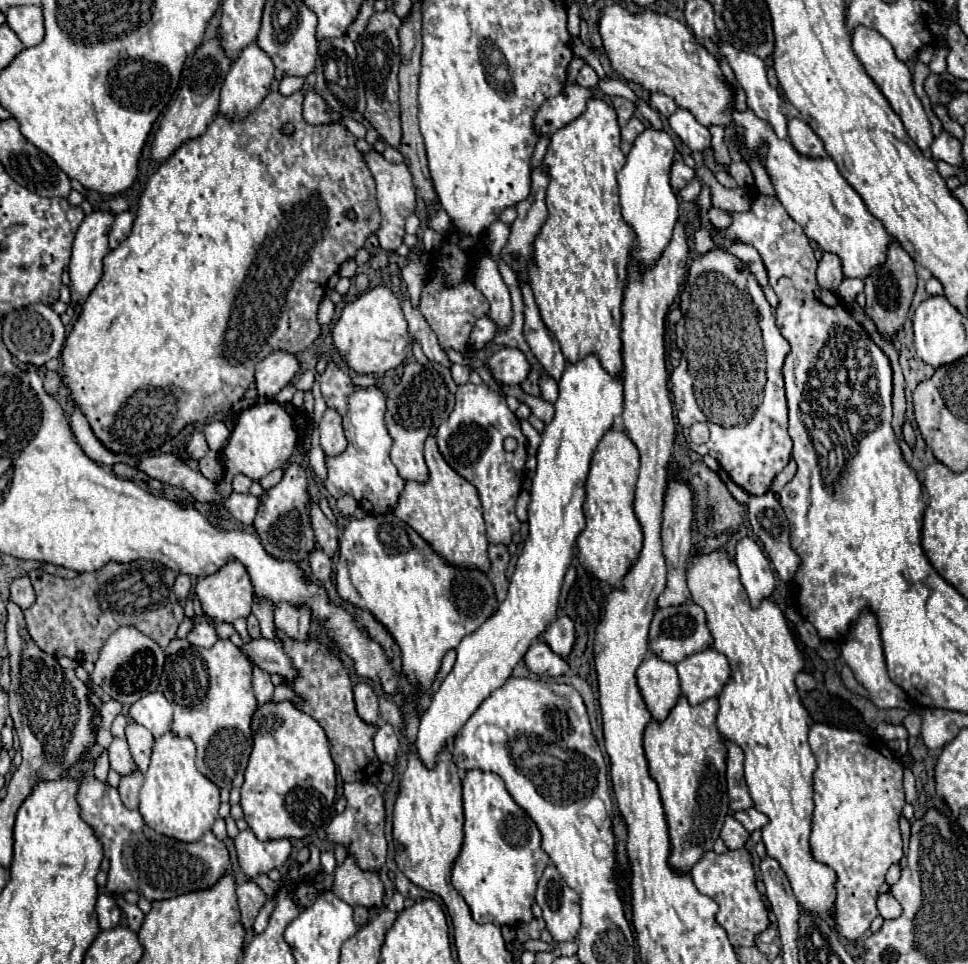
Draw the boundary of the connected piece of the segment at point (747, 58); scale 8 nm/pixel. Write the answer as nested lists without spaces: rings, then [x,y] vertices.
[[[719,44],[719,54],[727,58],[729,66],[733,68],[737,82],[743,86],[747,94],[747,106],[755,108],[763,120],[771,120],[771,126],[775,128],[777,136],[787,138],[787,118],[781,114],[779,104],[779,92],[769,86],[767,82],[767,72],[763,66],[763,60],[733,48],[731,44]]]

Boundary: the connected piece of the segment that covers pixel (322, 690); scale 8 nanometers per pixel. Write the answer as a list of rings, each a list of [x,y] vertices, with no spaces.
[[[277,630],[277,640],[281,642],[283,650],[291,658],[293,668],[299,672],[299,676],[293,682],[285,680],[285,684],[289,684],[297,692],[297,696],[305,698],[305,702],[295,702],[295,706],[307,712],[325,730],[329,746],[331,746],[333,762],[337,764],[343,780],[345,782],[365,780],[365,782],[377,784],[379,772],[381,772],[381,762],[373,750],[373,736],[377,726],[371,726],[359,720],[355,712],[355,702],[353,702],[353,684],[349,680],[349,674],[345,672],[343,662],[335,654],[331,654],[329,646],[321,642],[321,638],[307,640],[307,642],[283,640],[283,636],[279,636],[279,630]]]

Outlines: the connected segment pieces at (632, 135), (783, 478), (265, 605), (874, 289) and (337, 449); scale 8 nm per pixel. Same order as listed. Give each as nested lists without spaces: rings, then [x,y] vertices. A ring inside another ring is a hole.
[[[631,118],[629,124],[621,130],[621,150],[623,150],[625,154],[629,154],[635,138],[637,138],[643,130],[645,130],[645,124],[643,124],[641,120],[637,120],[637,118]]]
[[[789,460],[789,464],[775,476],[775,480],[771,484],[771,492],[781,492],[781,488],[795,476],[795,472],[797,472],[797,464],[793,460]]]
[[[257,600],[253,602],[253,614],[257,616],[259,624],[261,624],[261,636],[267,640],[275,640],[275,624],[273,624],[273,608],[271,602],[267,600]]]
[[[891,240],[887,246],[885,262],[879,264],[875,272],[871,272],[865,278],[865,294],[867,294],[865,310],[867,316],[877,324],[879,332],[883,332],[883,336],[895,336],[903,328],[907,310],[915,294],[915,284],[917,284],[917,276],[915,276],[913,258],[903,250],[903,246],[897,240]]]
[[[327,410],[325,416],[321,418],[319,424],[319,432],[321,432],[321,448],[325,452],[325,456],[339,456],[345,448],[347,448],[347,440],[343,434],[343,426],[341,426],[341,416],[337,410]]]

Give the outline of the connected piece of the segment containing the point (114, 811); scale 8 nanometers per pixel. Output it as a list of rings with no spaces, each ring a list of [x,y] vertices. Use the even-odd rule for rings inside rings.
[[[87,774],[83,778],[77,800],[81,804],[83,820],[87,820],[87,824],[95,828],[99,840],[103,842],[105,856],[117,860],[119,854],[125,870],[137,882],[137,892],[151,902],[213,888],[231,866],[227,846],[217,840],[213,832],[207,832],[199,842],[193,844],[185,844],[151,832],[151,828],[143,824],[139,810],[125,808],[117,788],[99,782],[93,774]]]

